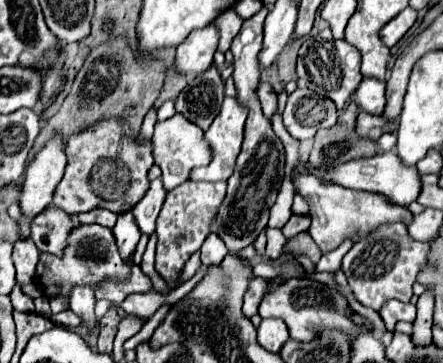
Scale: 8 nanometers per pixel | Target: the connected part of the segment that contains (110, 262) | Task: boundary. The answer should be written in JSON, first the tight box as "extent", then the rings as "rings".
{"extent":[34,224,134,298],"rings":[[[78,224],[72,234],[68,236],[68,246],[64,248],[64,254],[56,258],[54,254],[40,254],[40,262],[36,266],[34,284],[46,298],[70,298],[70,292],[74,286],[90,286],[96,288],[104,280],[128,280],[134,266],[134,254],[124,262],[120,258],[120,252],[116,250],[116,238],[110,228],[100,224]]]}

